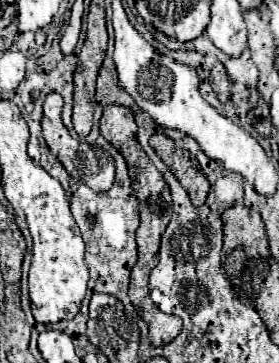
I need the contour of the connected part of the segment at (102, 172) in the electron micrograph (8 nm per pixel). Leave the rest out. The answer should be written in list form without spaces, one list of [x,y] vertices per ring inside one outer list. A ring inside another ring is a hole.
[[[53,92],[53,94],[47,94],[45,102],[43,102],[43,120],[41,120],[41,126],[43,126],[43,138],[49,146],[51,152],[57,154],[59,162],[63,164],[63,168],[79,182],[87,184],[89,188],[97,190],[97,192],[105,192],[113,186],[113,180],[115,180],[115,162],[113,162],[113,156],[105,150],[93,150],[85,140],[77,140],[69,134],[69,130],[65,128],[65,124],[61,122],[61,110],[63,110],[63,98],[61,94]]]

